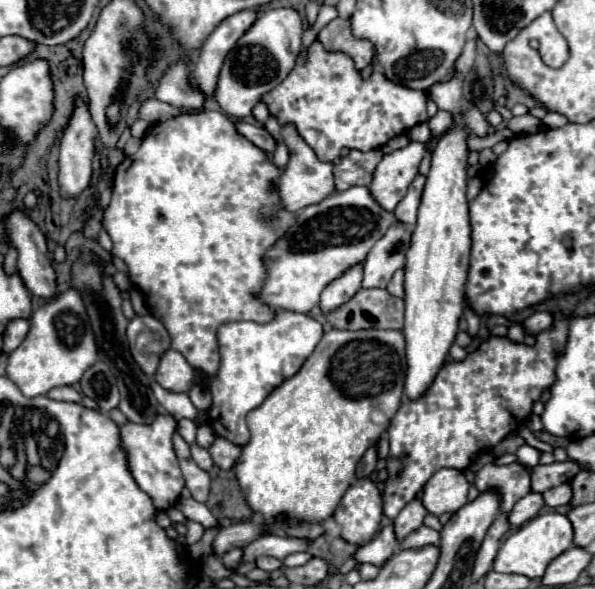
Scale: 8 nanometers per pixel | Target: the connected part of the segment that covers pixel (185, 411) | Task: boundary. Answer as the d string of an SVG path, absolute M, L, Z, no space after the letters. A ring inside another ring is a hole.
M152 382L152 392L154 392L156 400L160 402L160 406L164 406L166 412L170 416L174 416L176 420L182 418L194 420L196 418L196 408L194 408L188 394L170 392L170 390L162 388L158 382Z

